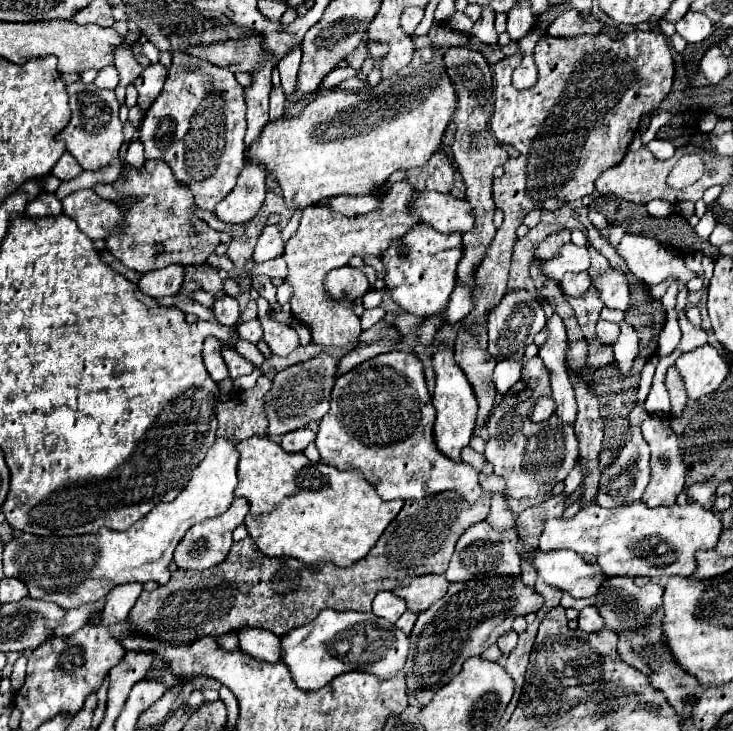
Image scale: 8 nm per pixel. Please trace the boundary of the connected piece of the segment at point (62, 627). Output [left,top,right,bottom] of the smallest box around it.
[55,598,105,636]

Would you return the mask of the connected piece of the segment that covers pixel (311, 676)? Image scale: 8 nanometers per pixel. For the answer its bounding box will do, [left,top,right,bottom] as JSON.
[281,608,409,690]

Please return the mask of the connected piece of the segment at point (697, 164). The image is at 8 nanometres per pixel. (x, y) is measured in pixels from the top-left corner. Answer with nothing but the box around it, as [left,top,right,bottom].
[667,154,703,188]

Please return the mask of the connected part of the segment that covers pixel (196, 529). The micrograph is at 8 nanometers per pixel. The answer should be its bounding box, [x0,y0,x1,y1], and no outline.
[173,498,249,570]

